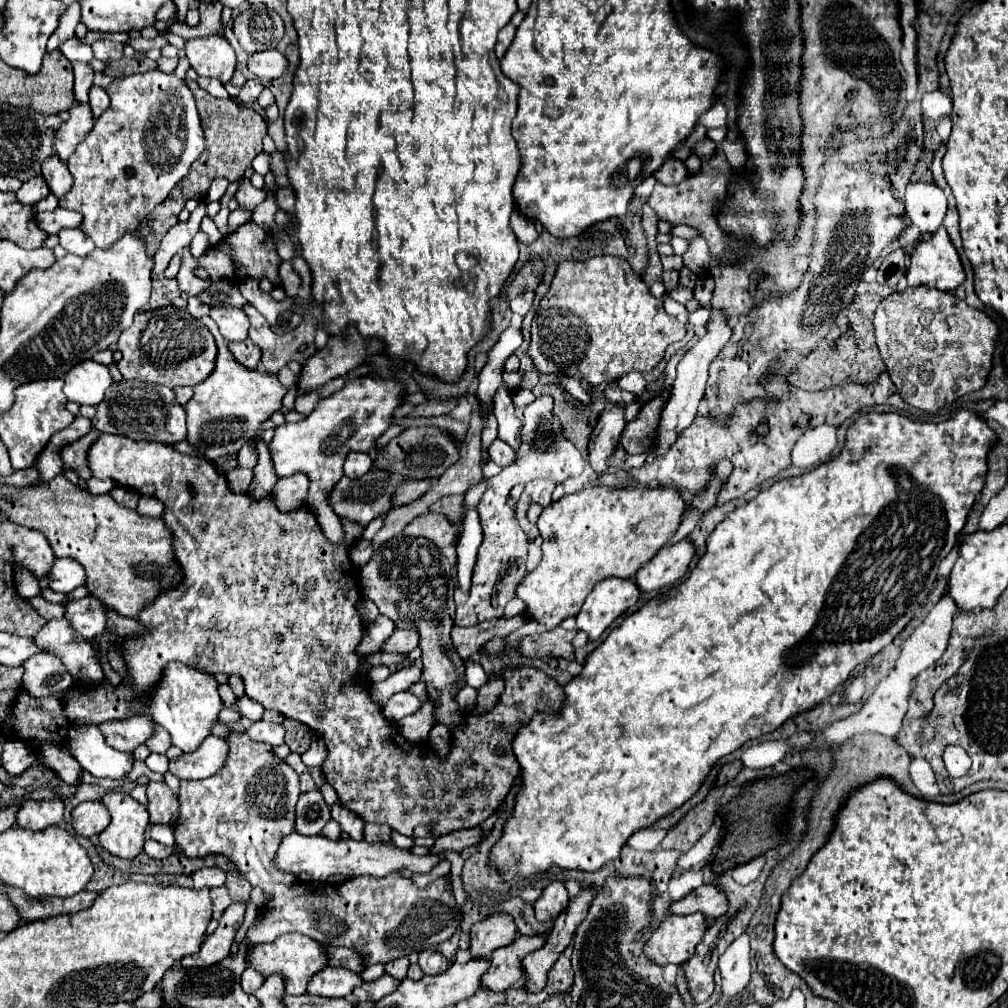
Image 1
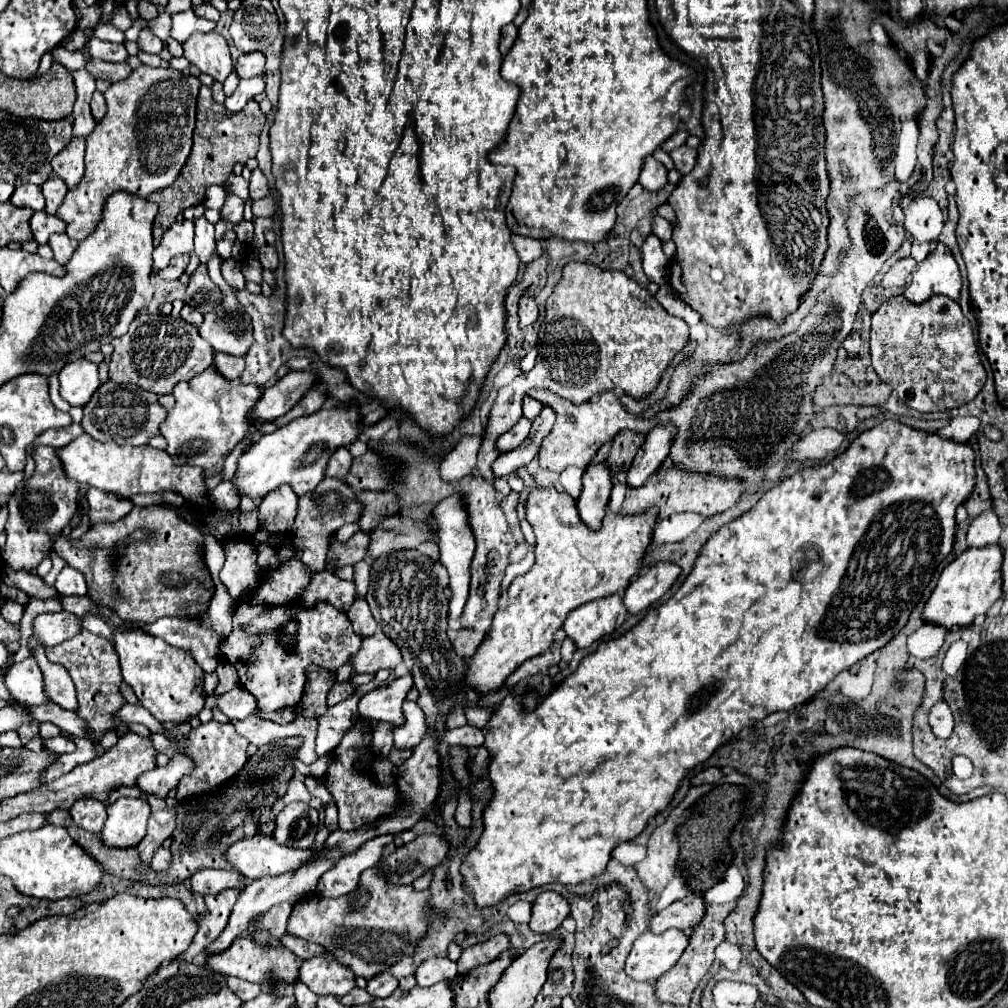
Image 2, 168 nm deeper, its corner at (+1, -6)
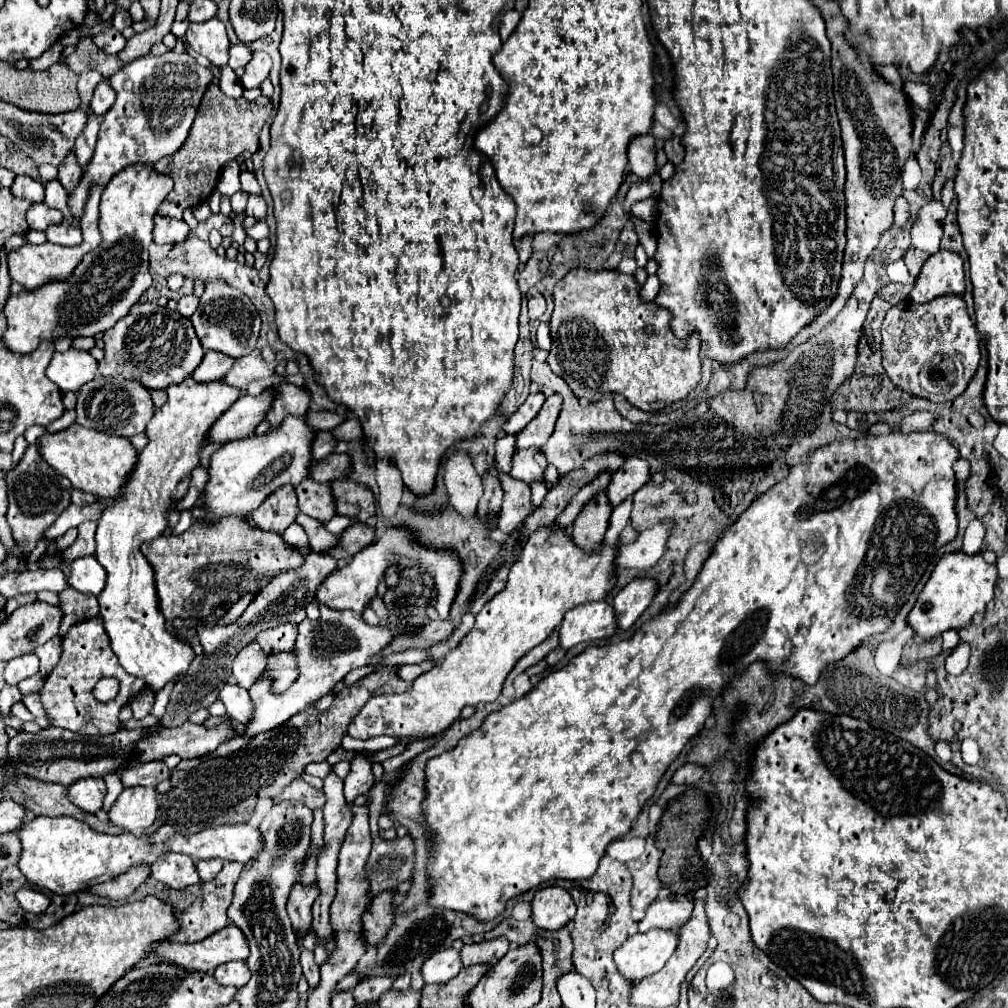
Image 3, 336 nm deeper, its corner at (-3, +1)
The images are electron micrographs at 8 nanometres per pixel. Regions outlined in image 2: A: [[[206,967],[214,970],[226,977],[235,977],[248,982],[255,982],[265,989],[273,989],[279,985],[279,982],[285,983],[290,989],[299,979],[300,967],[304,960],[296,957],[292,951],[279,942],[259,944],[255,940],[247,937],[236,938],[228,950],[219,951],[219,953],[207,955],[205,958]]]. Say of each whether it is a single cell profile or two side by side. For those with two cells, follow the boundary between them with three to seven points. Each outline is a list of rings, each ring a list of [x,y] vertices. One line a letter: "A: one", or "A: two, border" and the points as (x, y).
A: one

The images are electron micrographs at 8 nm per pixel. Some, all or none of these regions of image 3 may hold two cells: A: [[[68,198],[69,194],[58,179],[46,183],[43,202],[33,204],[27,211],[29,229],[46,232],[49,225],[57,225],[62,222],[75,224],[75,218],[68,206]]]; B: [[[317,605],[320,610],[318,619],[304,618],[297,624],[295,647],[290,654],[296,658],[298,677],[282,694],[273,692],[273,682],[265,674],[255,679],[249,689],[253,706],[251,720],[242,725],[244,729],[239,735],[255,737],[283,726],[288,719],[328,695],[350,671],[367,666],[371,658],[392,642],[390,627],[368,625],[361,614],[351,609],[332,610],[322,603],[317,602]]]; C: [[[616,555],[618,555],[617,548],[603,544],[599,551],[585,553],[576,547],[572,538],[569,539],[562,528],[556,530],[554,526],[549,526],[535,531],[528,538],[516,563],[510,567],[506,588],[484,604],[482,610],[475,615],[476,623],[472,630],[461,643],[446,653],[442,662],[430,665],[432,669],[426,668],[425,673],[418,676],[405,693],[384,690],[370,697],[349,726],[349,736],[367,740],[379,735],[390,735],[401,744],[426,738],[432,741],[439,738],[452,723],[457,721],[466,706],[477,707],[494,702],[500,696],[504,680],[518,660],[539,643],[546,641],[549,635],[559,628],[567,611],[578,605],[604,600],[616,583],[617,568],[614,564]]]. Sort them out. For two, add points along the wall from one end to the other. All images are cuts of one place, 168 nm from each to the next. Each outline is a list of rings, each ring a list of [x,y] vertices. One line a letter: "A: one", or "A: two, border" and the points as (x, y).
A: two, border (43, 202), (57, 209), (64, 221)
B: one
C: one

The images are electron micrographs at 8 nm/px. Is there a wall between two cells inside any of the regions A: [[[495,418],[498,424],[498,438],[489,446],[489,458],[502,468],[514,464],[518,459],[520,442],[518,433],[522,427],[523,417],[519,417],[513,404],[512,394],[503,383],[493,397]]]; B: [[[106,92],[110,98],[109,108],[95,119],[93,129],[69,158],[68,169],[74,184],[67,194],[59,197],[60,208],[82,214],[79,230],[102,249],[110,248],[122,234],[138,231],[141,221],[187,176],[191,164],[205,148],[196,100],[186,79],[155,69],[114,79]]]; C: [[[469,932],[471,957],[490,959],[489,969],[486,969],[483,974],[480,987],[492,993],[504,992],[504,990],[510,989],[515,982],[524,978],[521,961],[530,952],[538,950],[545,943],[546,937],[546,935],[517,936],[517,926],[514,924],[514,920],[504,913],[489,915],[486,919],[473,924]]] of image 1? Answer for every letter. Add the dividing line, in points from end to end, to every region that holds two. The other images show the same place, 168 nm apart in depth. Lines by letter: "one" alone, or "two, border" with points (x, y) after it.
A: two, border (498, 438), (503, 439), (512, 448), (516, 456), (515, 460)
B: one
C: two, border (516, 935), (509, 943), (496, 947), (489, 954), (489, 957)

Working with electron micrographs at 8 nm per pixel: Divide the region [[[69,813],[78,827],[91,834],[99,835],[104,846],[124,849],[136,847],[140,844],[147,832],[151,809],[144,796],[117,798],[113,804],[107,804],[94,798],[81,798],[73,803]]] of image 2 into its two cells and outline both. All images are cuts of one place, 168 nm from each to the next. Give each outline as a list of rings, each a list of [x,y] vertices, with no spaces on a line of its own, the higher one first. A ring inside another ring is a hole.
[[[144,796],[117,798],[113,804],[107,804],[107,822],[99,838],[104,846],[136,847],[147,832],[150,814],[150,805]]]
[[[94,798],[77,799],[69,813],[78,827],[100,835],[104,823],[107,822],[107,803]]]

